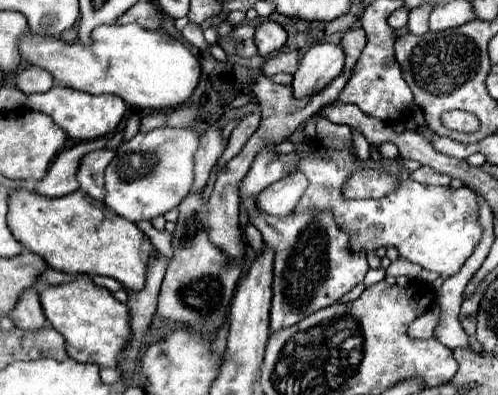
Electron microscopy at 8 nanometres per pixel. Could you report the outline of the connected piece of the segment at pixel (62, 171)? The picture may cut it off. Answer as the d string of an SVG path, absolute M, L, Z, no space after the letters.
M102 137L102 139L84 141L84 143L78 143L70 149L64 149L54 159L54 163L50 165L44 179L34 185L36 193L46 195L46 197L62 197L62 195L76 191L78 189L76 173L78 173L82 157L90 151L98 151L98 149L104 149L104 147L106 147L106 139Z

